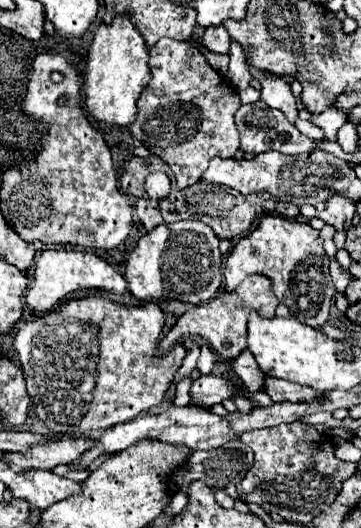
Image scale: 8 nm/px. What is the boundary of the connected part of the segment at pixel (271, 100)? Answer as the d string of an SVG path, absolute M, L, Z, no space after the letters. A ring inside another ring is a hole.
M248 64L248 70L252 78L256 78L262 84L262 102L266 102L270 108L282 110L286 118L294 124L294 120L298 118L298 108L296 108L296 98L290 90L290 84L268 70L260 70L250 64Z

